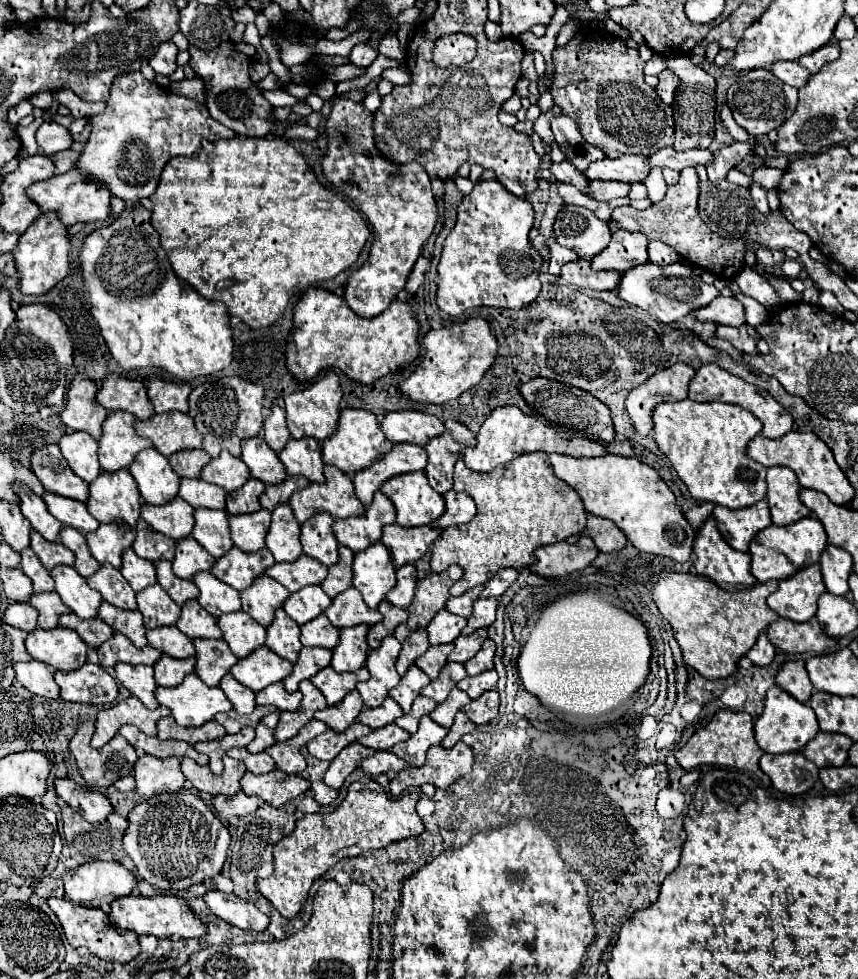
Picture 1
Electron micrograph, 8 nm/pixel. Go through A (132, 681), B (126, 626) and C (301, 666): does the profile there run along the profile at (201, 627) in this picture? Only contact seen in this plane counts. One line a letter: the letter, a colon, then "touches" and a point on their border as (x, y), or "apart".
A: apart
B: apart
C: apart

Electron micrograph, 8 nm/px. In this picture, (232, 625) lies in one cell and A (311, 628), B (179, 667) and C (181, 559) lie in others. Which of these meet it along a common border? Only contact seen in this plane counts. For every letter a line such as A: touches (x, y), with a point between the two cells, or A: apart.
A: apart
B: apart
C: apart

